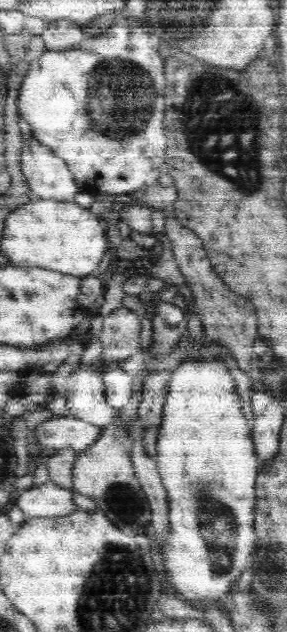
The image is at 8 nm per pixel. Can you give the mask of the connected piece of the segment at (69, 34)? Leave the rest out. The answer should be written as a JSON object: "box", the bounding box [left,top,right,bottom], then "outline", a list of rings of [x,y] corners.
{"box":[41,18,86,50],"outline":[[[58,18],[47,22],[47,28],[41,34],[46,49],[59,50],[76,47],[86,31],[76,20]]]}

